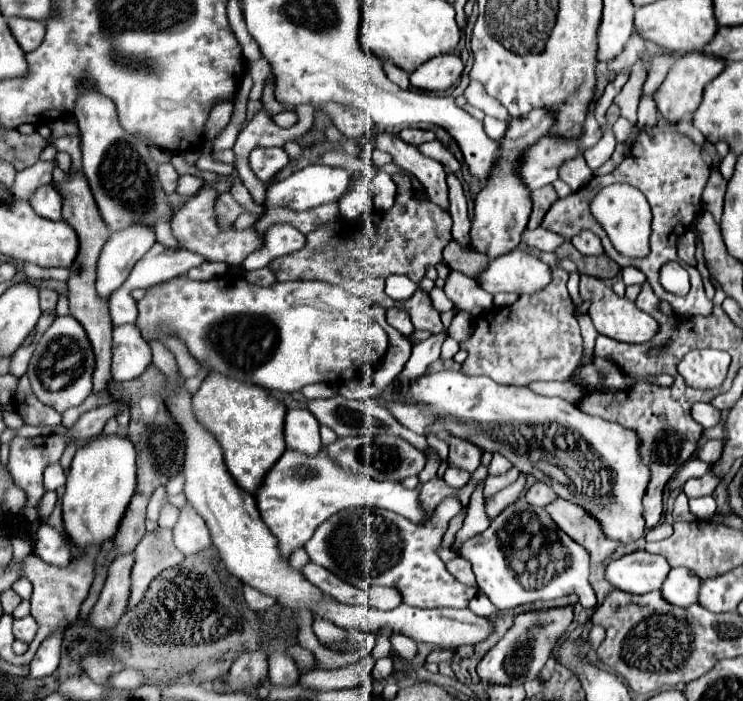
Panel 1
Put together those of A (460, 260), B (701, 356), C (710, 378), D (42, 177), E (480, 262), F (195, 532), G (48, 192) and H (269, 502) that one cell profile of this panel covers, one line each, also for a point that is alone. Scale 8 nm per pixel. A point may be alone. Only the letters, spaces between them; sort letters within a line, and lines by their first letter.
A E
B C
D
F
G
H

